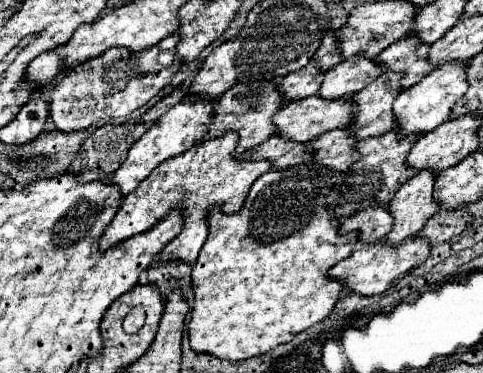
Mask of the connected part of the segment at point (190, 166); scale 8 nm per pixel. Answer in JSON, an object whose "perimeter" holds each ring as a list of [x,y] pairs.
{"perimeter":[[[227,132],[221,138],[215,138],[211,142],[199,142],[191,150],[183,152],[181,156],[159,164],[135,188],[135,192],[123,198],[123,204],[119,206],[115,220],[111,220],[111,224],[105,228],[99,240],[99,250],[105,252],[135,234],[151,230],[159,220],[163,220],[163,216],[167,216],[171,210],[177,210],[183,216],[181,234],[163,248],[163,252],[159,254],[159,262],[183,260],[183,262],[193,264],[209,232],[207,230],[207,208],[211,204],[221,204],[221,210],[225,214],[239,212],[247,198],[251,184],[261,174],[271,170],[271,162],[241,162],[239,158],[235,158],[231,152],[235,150],[237,140],[239,138],[235,132]]]}

